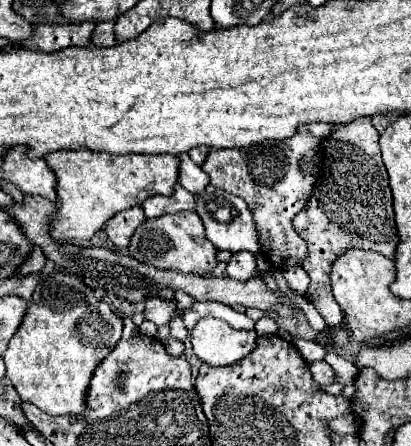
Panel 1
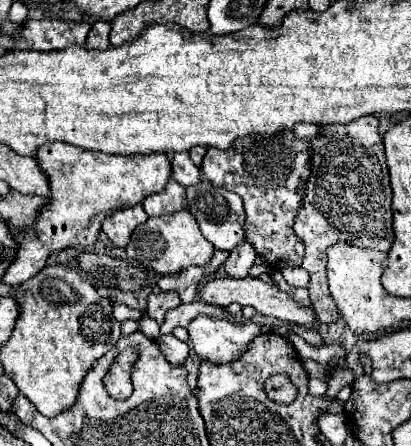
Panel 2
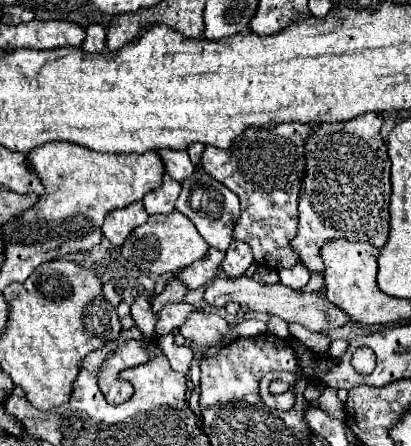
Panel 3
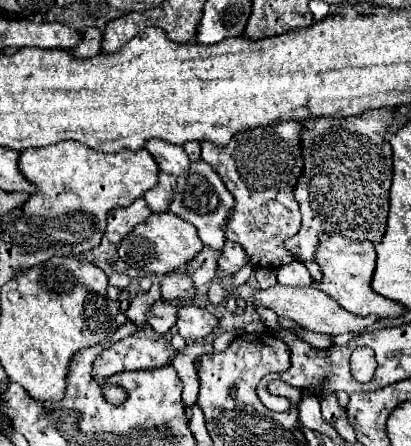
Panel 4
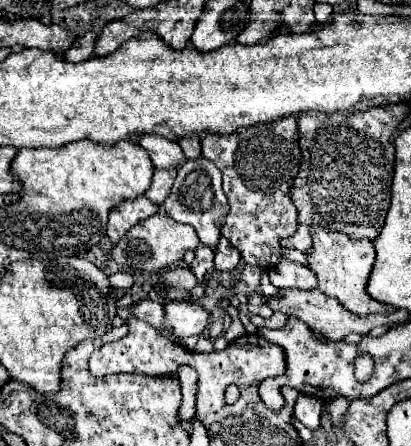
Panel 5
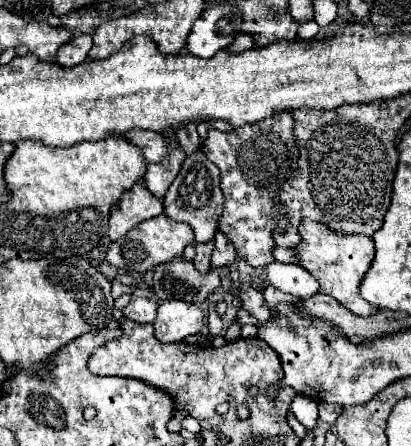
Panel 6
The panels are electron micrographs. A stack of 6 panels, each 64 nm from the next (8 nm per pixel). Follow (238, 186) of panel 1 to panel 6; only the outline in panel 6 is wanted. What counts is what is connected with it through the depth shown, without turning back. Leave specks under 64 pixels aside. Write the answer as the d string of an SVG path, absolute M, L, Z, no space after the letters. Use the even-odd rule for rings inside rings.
M274 112L270 118L256 124L244 124L234 132L220 132L210 128L202 144L202 152L220 168L224 192L220 232L232 240L238 256L244 258L250 266L268 266L274 262L274 234L282 234L290 222L276 196L282 190L282 184L290 180L290 174L298 168L298 146L292 130L292 114Z

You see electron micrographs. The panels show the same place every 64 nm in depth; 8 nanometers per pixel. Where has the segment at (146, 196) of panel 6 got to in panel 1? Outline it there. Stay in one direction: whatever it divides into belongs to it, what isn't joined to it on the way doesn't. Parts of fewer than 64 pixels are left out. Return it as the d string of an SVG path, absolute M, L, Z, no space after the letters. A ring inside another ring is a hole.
M132 206L132 208L128 208L128 210L124 210L124 212L116 214L116 216L112 216L112 218L106 222L104 230L106 230L108 238L110 238L118 248L126 248L126 246L130 244L132 234L136 232L136 228L138 228L144 220L146 220L146 218L144 218L142 208L140 208L140 206Z

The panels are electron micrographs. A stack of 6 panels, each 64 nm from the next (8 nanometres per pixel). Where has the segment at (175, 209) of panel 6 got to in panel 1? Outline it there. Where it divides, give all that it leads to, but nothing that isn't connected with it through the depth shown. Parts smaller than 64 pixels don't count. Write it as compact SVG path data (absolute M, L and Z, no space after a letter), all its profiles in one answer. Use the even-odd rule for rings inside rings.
M208 186L200 196L196 196L196 202L198 202L196 212L200 214L200 218L204 222L206 236L218 250L230 250L230 252L248 250L252 254L260 252L260 248L262 248L260 234L258 234L256 222L252 220L252 212L242 198L232 196L228 192L220 192L216 186Z

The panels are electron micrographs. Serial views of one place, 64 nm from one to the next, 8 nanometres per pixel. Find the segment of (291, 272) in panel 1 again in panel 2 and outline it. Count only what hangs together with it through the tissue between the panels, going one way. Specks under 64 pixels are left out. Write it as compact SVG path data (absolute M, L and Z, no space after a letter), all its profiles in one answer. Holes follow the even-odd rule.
M284 268L282 276L294 288L298 288L298 286L306 288L310 282L310 276L308 276L308 272L304 272L304 268Z

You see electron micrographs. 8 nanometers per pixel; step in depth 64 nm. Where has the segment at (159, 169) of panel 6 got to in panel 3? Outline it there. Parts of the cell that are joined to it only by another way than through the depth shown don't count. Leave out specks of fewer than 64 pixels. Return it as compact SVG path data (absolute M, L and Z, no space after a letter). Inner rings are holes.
M164 174L164 182L158 190L150 192L148 196L144 196L144 208L146 212L152 216L152 214L170 214L180 196L180 184L176 180L172 180L168 174Z

